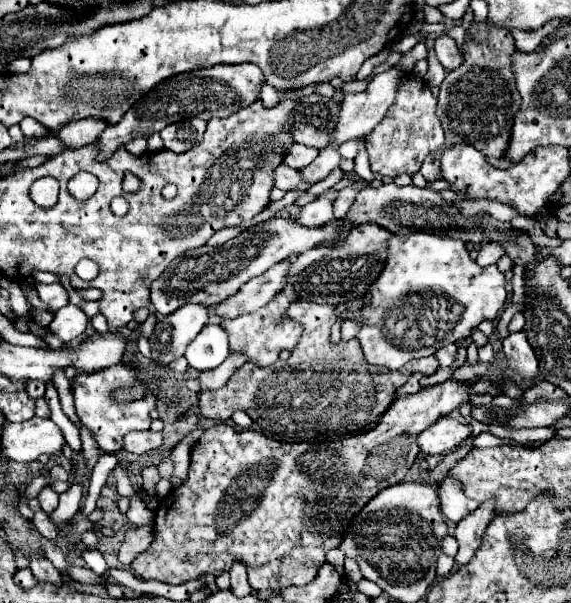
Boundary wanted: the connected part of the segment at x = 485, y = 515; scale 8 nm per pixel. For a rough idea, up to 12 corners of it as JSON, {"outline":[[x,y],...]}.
{"outline":[[496,500],[480,504],[456,524],[458,564],[468,562],[480,546]]}

